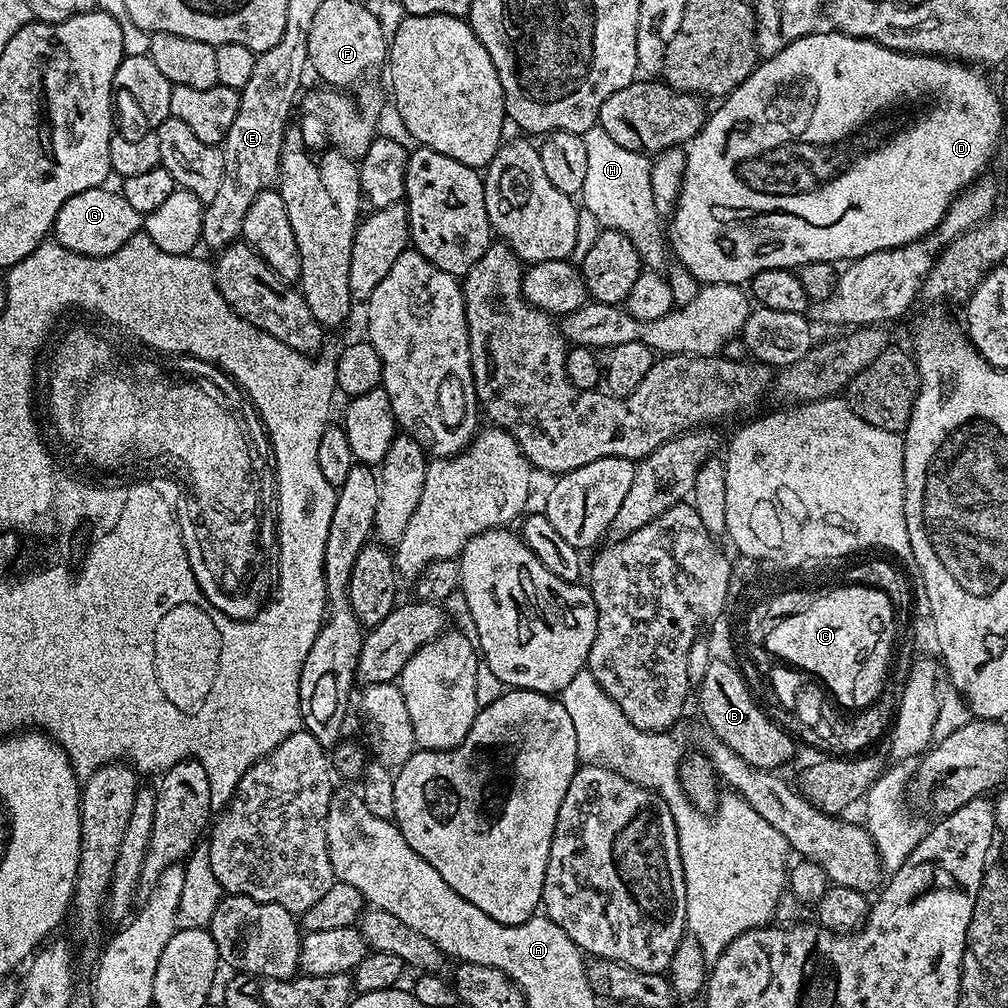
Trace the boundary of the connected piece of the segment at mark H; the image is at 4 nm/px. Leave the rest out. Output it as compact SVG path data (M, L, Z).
M598 124L584 132L582 138L586 147L586 175L583 188L578 193L581 207L591 212L601 227L610 227L628 234L631 242L634 243L635 250L638 252L641 267L645 271L663 273L672 259L672 251L666 243L665 229L664 232L662 230L663 217L660 217L657 207L654 206L650 181L651 159L645 153L626 150Z

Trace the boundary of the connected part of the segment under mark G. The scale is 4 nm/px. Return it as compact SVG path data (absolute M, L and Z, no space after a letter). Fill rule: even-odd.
M108 186L91 188L74 194L58 210L58 218L53 224L56 242L83 256L108 256L129 240L143 227L143 213L130 205L121 191L108 189Z

